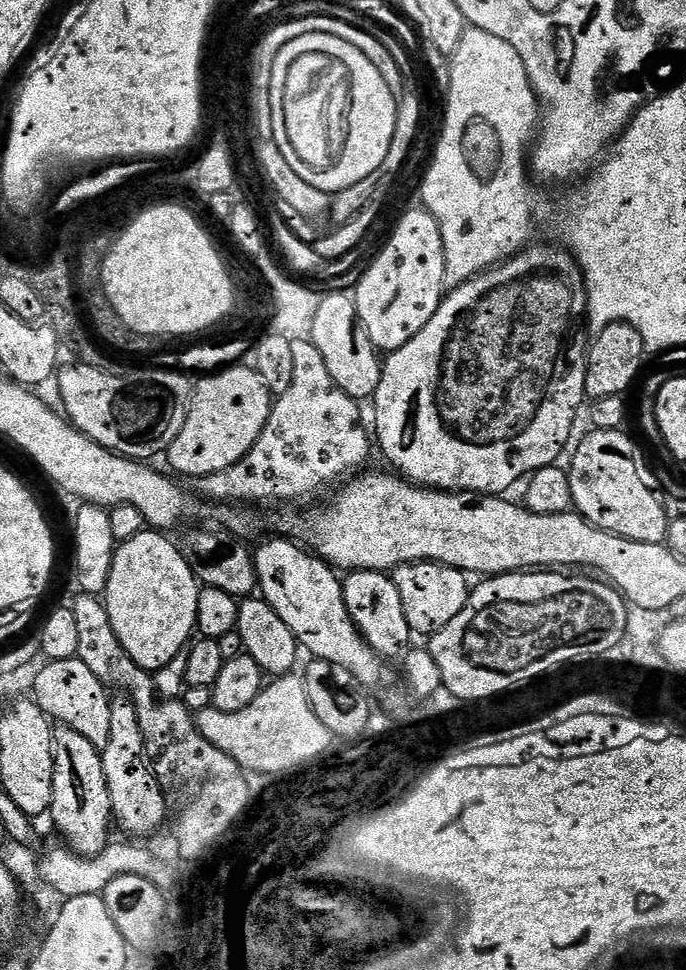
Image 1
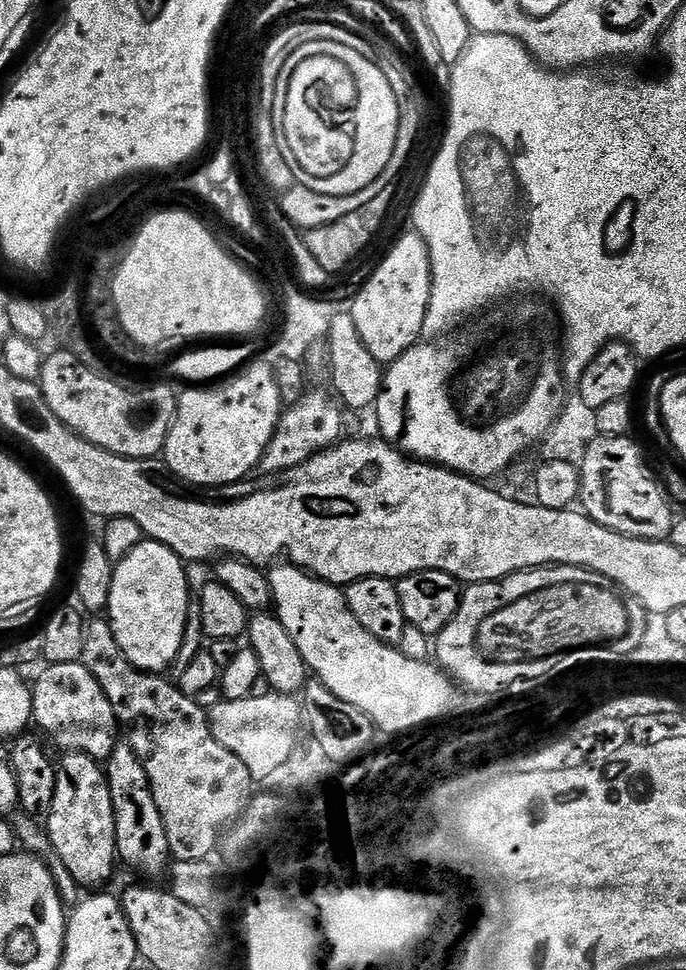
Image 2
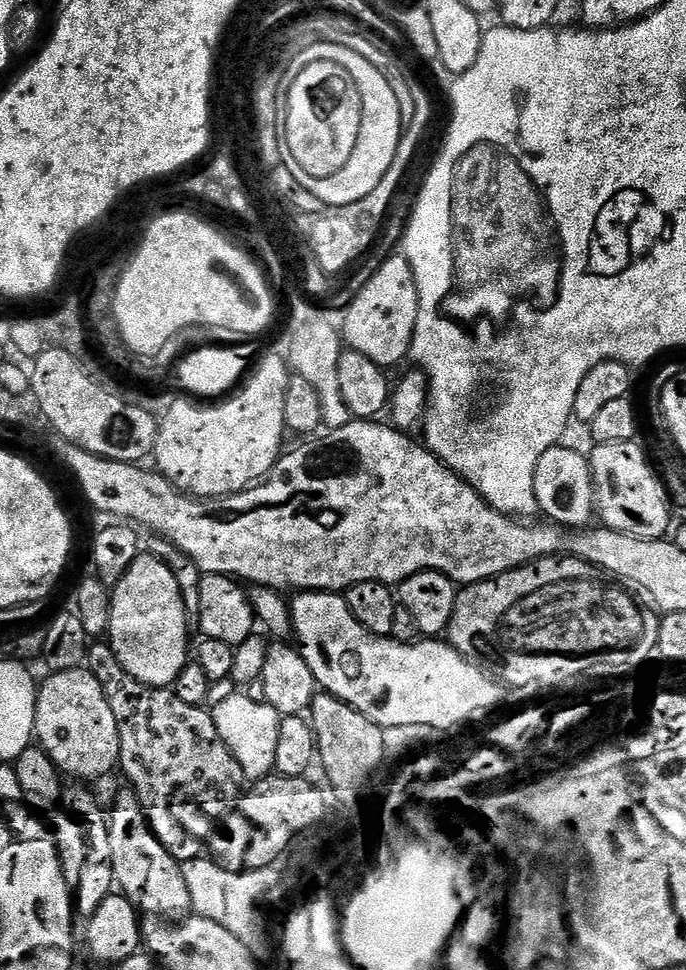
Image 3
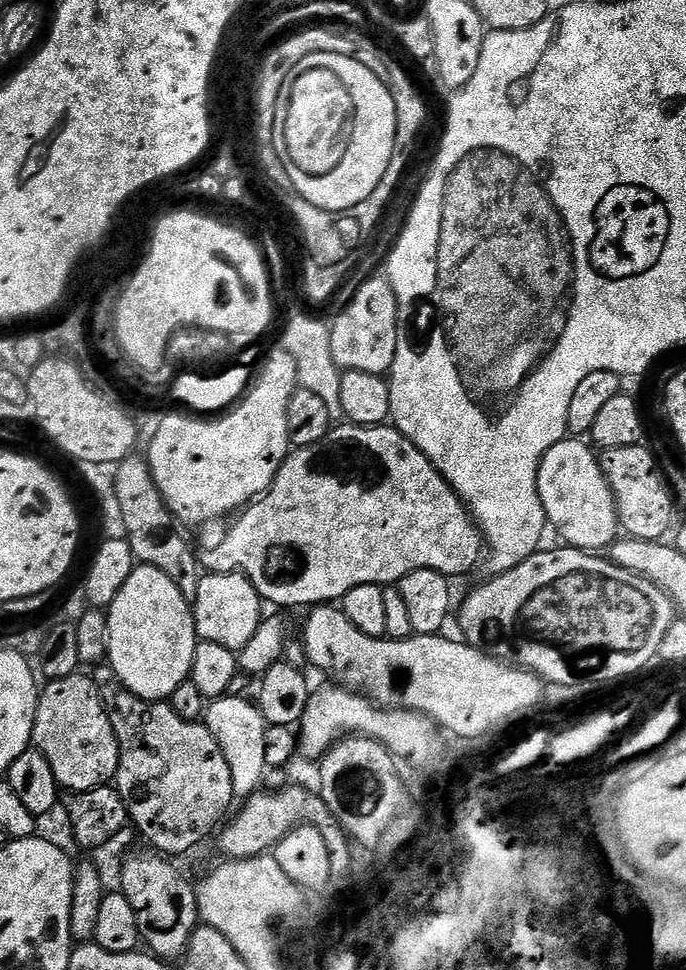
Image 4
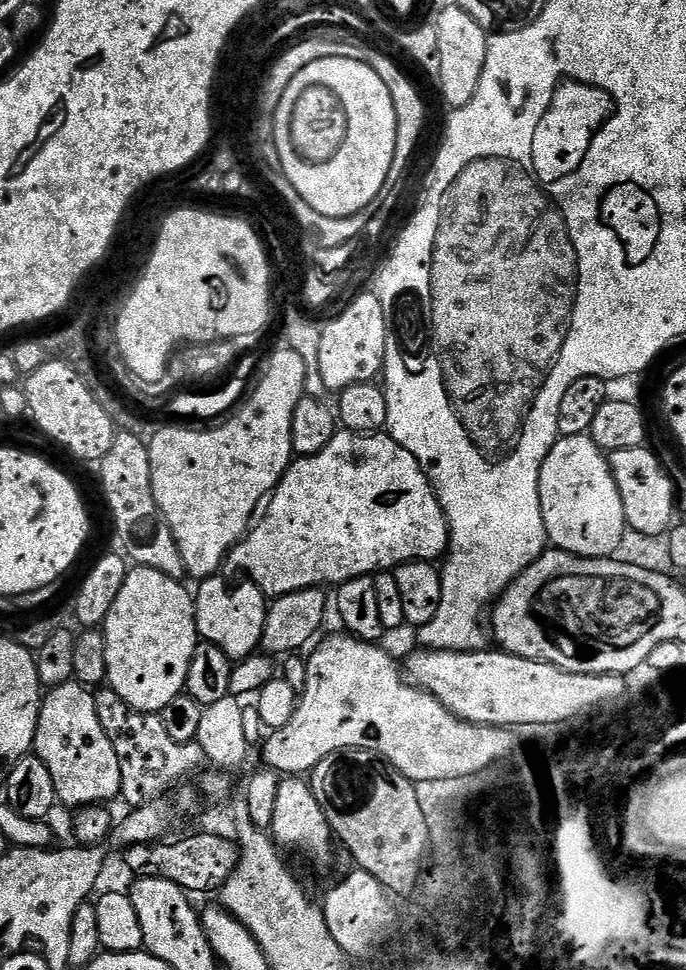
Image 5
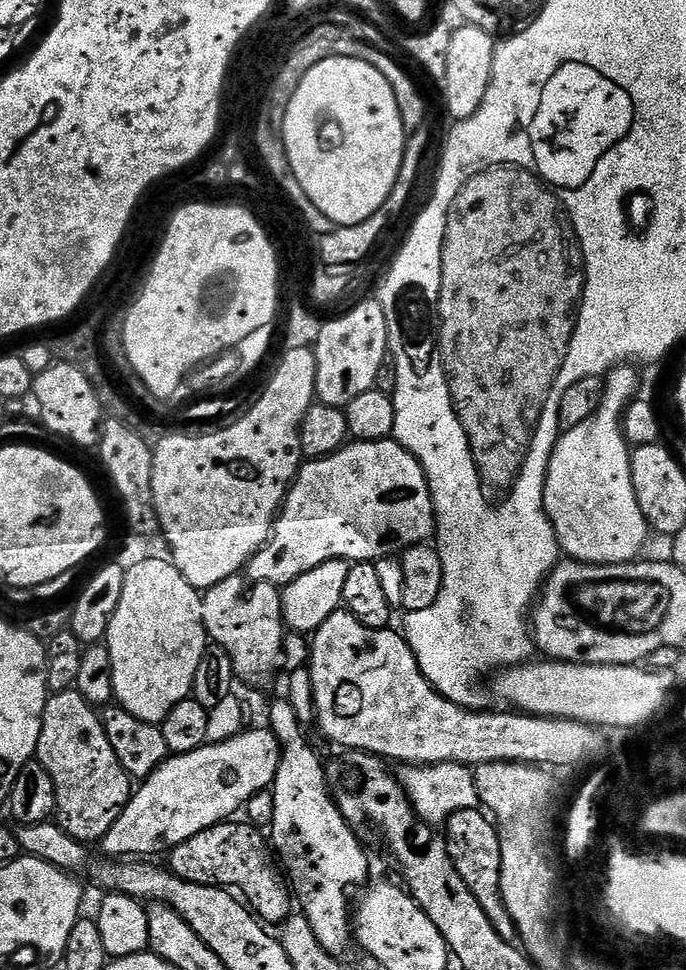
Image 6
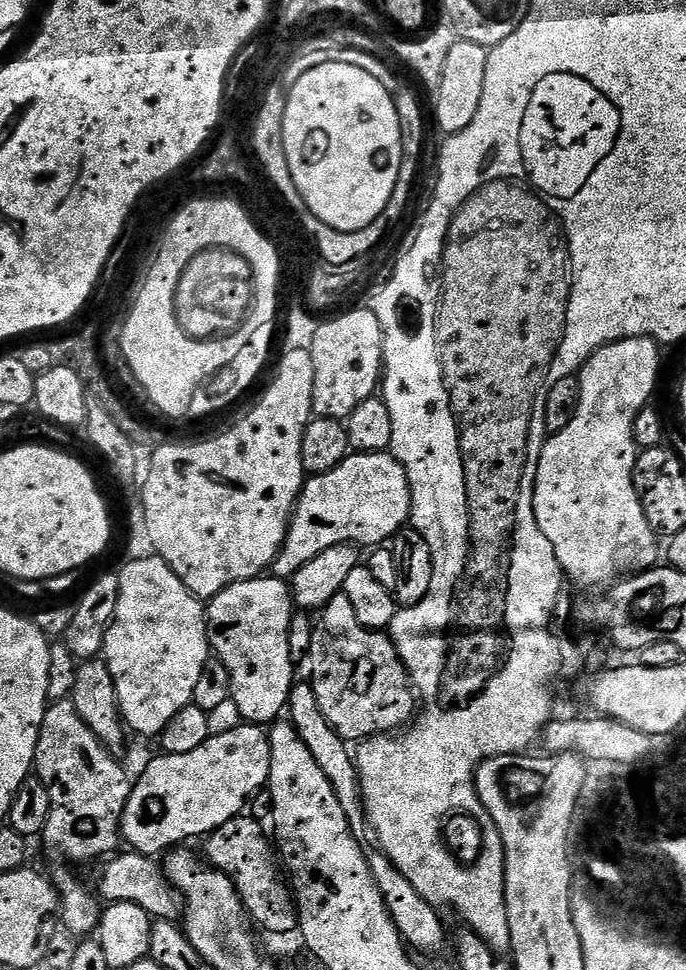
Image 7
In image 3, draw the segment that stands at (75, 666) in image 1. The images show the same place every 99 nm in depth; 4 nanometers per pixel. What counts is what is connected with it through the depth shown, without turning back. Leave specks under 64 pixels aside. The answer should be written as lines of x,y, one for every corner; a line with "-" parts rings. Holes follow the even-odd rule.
87,667
62,670
45,675
36,693
36,734
38,746
54,762
54,766
65,777
73,776
73,781
100,780
111,768
120,762
120,743
118,742
118,722
114,722
114,710
98,686
98,678
90,674

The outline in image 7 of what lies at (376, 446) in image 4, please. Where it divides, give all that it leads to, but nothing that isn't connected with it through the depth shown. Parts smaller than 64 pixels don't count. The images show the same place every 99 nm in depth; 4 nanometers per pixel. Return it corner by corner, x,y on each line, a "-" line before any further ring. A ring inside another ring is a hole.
358,452
350,454
334,470
326,474
308,476
300,490
300,498
296,501
296,510
292,521
288,523
288,533
280,553
276,556
270,569
271,575
277,578
295,576
310,558
318,558
322,550
330,550
330,546
339,544
355,544
365,546
384,546
393,536
403,532
412,514
412,491
406,478
406,470
388,452

